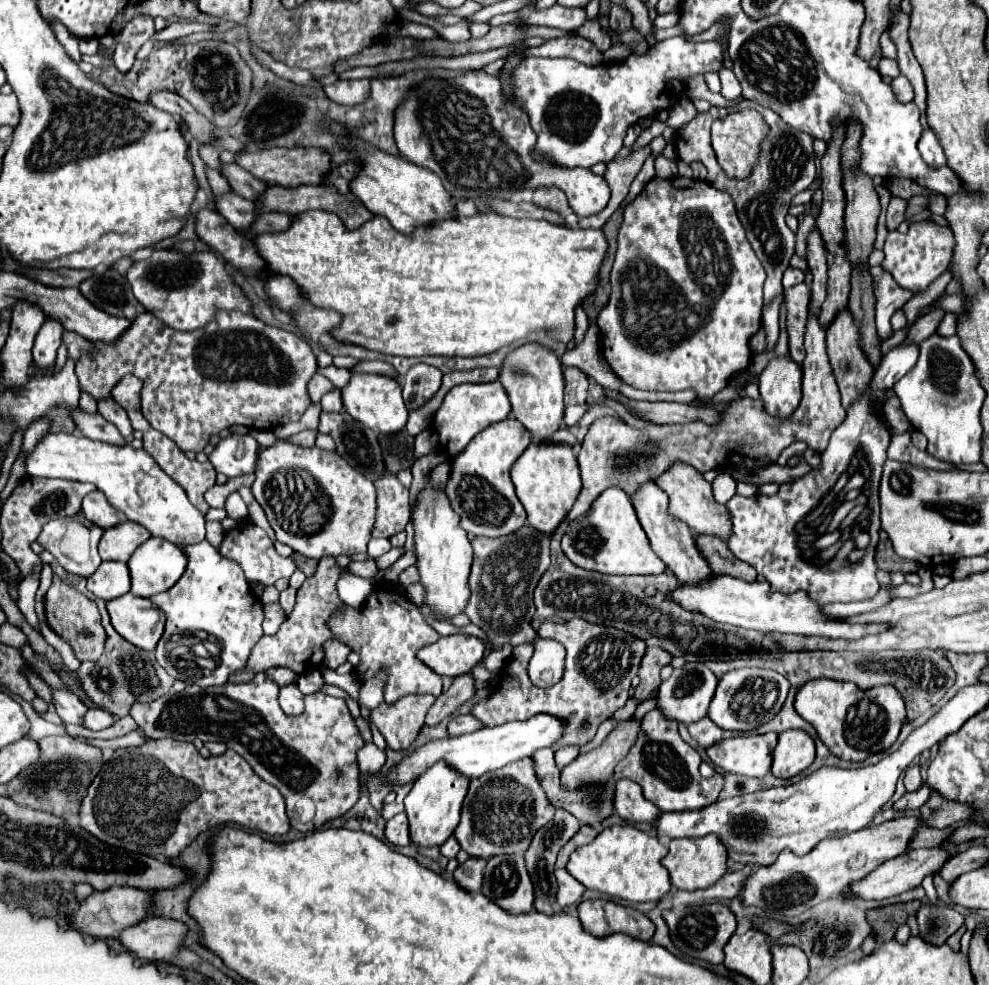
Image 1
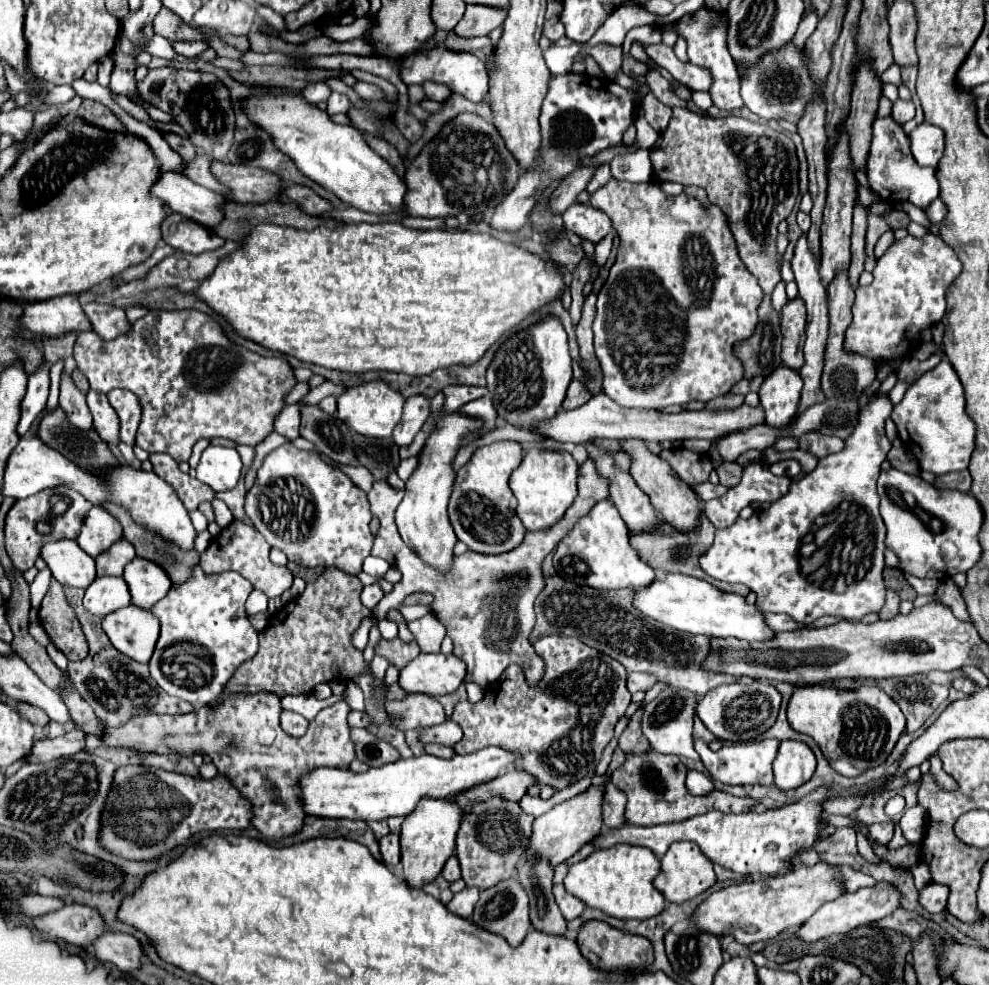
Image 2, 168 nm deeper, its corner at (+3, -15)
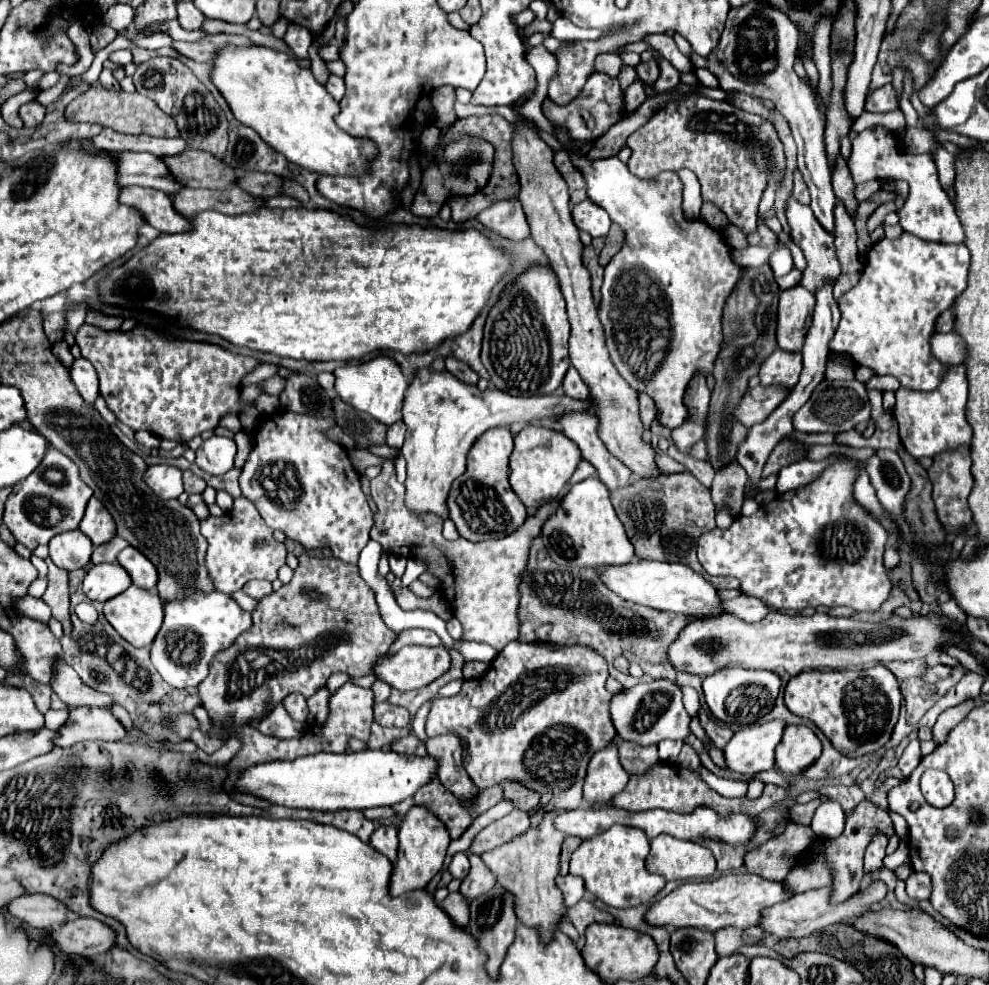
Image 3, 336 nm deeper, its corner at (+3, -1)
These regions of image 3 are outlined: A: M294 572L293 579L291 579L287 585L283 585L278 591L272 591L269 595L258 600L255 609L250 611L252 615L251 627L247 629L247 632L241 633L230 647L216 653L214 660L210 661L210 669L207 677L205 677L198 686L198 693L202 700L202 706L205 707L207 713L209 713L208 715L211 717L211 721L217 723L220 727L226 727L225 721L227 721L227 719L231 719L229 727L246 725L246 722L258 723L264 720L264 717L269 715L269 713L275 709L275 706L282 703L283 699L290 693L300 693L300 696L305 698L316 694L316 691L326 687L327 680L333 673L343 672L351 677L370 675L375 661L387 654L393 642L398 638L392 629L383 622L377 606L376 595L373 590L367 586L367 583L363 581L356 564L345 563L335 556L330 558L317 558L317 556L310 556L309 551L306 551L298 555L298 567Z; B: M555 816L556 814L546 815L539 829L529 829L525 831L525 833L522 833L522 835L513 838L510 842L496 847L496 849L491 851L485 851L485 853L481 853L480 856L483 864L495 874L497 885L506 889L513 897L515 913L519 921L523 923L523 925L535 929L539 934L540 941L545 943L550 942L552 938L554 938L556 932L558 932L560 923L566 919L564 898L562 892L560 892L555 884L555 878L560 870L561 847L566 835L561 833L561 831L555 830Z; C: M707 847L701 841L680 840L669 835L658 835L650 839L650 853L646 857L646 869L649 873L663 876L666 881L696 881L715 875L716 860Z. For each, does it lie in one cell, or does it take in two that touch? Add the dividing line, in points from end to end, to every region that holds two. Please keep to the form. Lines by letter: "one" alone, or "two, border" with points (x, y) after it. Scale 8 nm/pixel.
A: one
B: one
C: one

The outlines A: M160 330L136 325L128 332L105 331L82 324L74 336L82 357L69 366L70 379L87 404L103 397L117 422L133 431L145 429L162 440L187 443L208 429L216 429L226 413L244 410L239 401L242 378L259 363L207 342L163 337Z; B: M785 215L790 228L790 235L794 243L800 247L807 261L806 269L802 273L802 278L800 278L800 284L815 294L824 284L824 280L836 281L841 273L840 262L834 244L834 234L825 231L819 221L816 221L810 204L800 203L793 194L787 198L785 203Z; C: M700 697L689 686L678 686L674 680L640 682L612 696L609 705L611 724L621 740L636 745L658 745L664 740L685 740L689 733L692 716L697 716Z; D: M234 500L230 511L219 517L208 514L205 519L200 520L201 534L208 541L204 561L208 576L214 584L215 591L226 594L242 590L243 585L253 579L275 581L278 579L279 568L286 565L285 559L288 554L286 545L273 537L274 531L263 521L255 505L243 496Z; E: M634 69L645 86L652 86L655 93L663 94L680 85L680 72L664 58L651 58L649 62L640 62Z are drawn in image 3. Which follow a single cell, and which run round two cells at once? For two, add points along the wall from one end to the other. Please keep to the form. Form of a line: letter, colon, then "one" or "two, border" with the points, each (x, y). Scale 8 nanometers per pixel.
A: two, border (82, 356), (92, 365), (96, 373), (100, 396)
B: one
C: two, border (679, 686), (682, 705), (691, 716)
D: one
E: two, border (658, 60), (660, 72), (652, 85)

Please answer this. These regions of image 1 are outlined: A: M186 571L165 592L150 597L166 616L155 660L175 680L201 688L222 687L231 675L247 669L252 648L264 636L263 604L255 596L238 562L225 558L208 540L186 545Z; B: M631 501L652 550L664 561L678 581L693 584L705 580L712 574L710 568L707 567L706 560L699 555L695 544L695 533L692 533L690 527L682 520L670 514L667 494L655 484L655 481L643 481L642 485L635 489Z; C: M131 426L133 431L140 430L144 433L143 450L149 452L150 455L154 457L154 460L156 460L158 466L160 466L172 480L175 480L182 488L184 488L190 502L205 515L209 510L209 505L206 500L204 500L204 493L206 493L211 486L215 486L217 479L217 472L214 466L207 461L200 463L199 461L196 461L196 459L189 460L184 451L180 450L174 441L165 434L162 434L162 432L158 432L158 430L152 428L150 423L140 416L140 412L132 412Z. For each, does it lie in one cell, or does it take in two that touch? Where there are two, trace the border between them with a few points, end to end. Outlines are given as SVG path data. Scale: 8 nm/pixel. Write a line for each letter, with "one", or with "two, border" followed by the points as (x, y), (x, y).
A: one
B: one
C: one

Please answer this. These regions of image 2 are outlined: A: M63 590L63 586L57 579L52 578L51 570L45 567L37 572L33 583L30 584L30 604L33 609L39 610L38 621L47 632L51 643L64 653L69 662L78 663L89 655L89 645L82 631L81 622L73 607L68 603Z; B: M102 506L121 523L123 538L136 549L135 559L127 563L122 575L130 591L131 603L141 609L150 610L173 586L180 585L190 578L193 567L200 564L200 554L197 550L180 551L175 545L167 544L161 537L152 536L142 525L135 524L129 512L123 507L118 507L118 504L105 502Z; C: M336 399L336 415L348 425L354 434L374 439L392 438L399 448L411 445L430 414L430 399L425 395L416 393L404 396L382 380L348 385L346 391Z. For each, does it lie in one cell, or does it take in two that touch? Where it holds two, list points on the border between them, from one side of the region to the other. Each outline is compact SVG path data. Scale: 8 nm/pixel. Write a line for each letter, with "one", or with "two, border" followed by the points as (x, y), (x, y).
A: two, border (51, 577), (49, 586), (41, 599), (39, 609)
B: two, border (136, 556), (143, 556), (156, 562), (174, 585)
C: two, border (406, 396), (400, 418), (393, 427), (392, 437)

